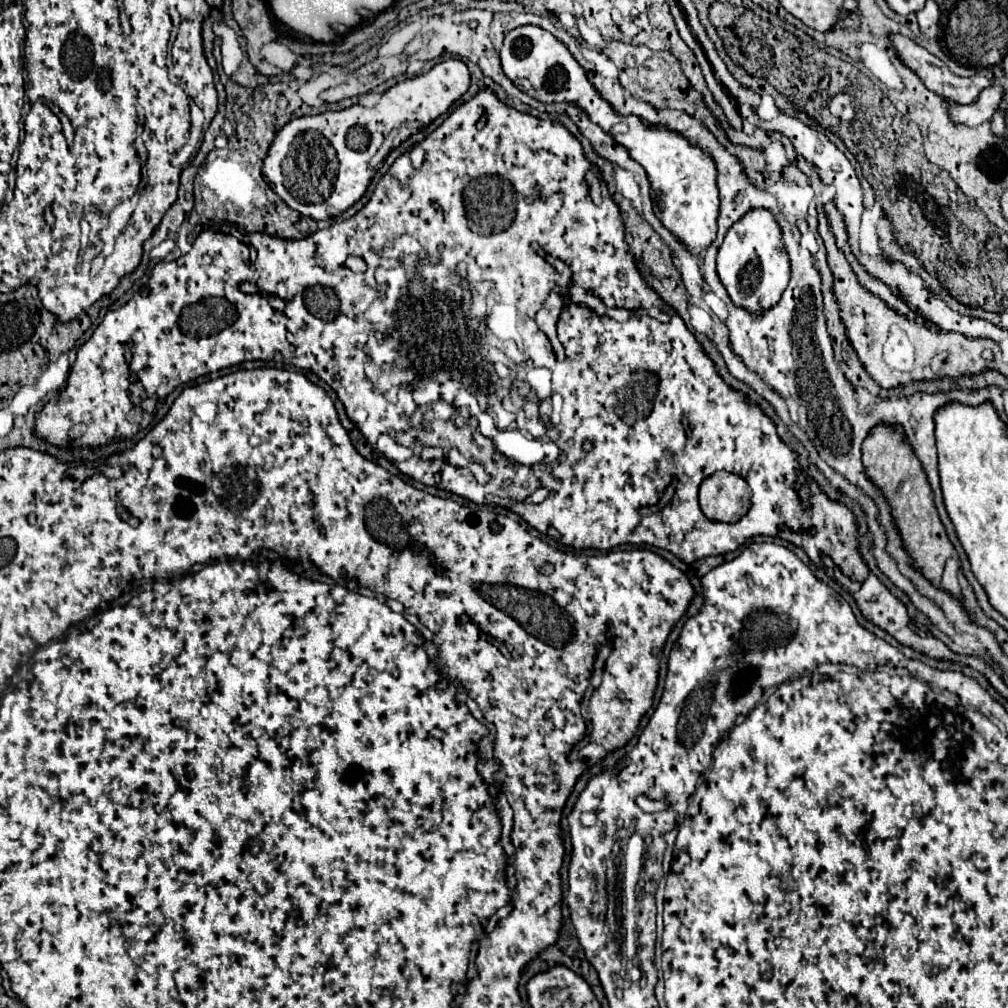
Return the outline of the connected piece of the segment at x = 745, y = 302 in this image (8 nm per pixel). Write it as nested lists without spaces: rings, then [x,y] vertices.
[[[750,211],[730,227],[724,243],[718,249],[716,273],[726,287],[732,303],[754,315],[766,313],[780,301],[790,279],[790,263],[784,251],[780,227],[770,211]]]

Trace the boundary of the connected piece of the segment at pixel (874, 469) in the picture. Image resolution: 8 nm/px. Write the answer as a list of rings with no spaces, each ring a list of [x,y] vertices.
[[[874,427],[872,433],[866,437],[866,441],[862,443],[862,463],[868,479],[880,489],[880,493],[886,497],[890,505],[894,523],[900,531],[912,567],[918,569],[934,587],[938,587],[944,563],[950,557],[950,553],[956,553],[956,549],[950,543],[946,529],[938,517],[938,511],[934,507],[934,497],[926,473],[916,455],[912,453],[912,447],[904,443],[902,431],[888,427]]]

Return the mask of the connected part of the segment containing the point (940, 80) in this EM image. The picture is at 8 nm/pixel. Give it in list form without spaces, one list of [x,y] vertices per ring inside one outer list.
[[[892,33],[892,35],[890,35],[890,43],[892,43],[892,47],[894,47],[898,59],[900,59],[906,67],[910,67],[910,69],[924,81],[924,85],[926,85],[930,91],[938,93],[938,95],[940,95],[942,99],[946,99],[948,103],[972,103],[982,89],[986,89],[986,87],[992,85],[990,79],[986,79],[984,75],[956,77],[938,57],[934,57],[934,55],[928,53],[924,47],[916,45],[912,39],[908,39],[908,37],[900,35],[900,33]]]

